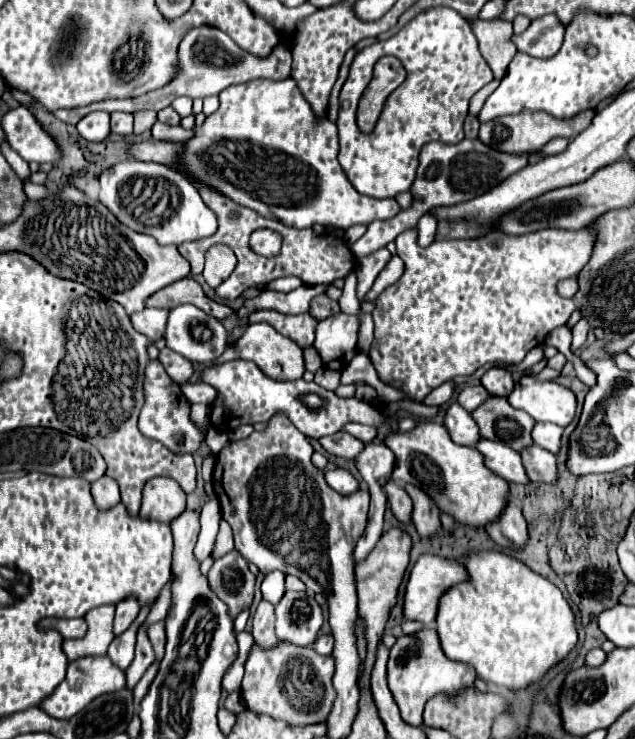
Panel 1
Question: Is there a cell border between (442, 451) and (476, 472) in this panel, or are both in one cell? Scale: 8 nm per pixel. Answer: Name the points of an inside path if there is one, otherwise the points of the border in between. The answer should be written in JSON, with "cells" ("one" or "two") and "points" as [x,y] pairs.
{"cells":"one","points":[[461,466]]}

